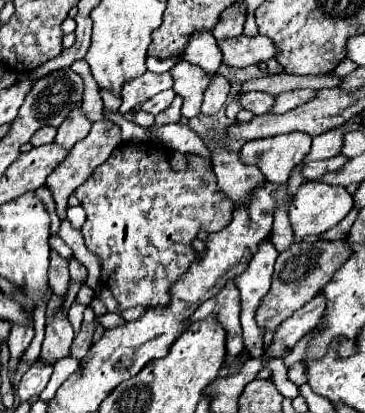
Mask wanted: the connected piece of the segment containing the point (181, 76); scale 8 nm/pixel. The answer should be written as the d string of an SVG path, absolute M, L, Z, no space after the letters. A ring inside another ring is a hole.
M181 60L177 66L171 68L171 76L175 78L175 86L173 86L175 94L179 94L183 98L181 116L185 116L187 120L195 118L201 112L203 94L205 94L213 76L185 60Z

